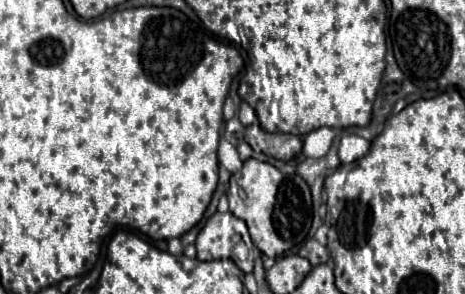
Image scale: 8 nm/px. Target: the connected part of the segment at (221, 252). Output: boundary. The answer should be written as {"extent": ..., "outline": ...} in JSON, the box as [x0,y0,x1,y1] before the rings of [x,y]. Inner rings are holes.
{"extent":[195,213,255,273],"outline":[[[215,213],[213,217],[207,219],[205,227],[201,229],[195,247],[197,247],[197,259],[201,261],[211,261],[211,259],[233,259],[235,265],[243,273],[253,271],[253,259],[251,255],[247,259],[237,259],[231,257],[233,249],[237,243],[243,243],[249,251],[255,247],[249,233],[247,225],[233,217],[233,213]]]}

